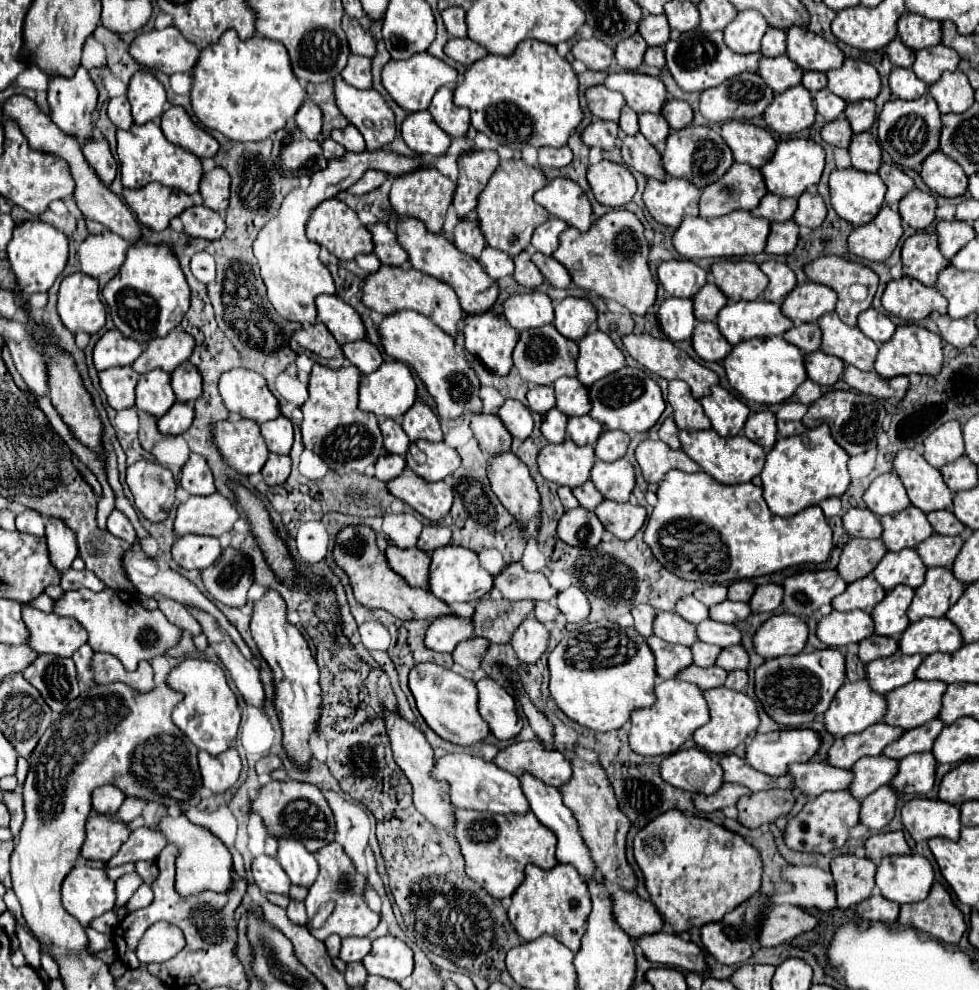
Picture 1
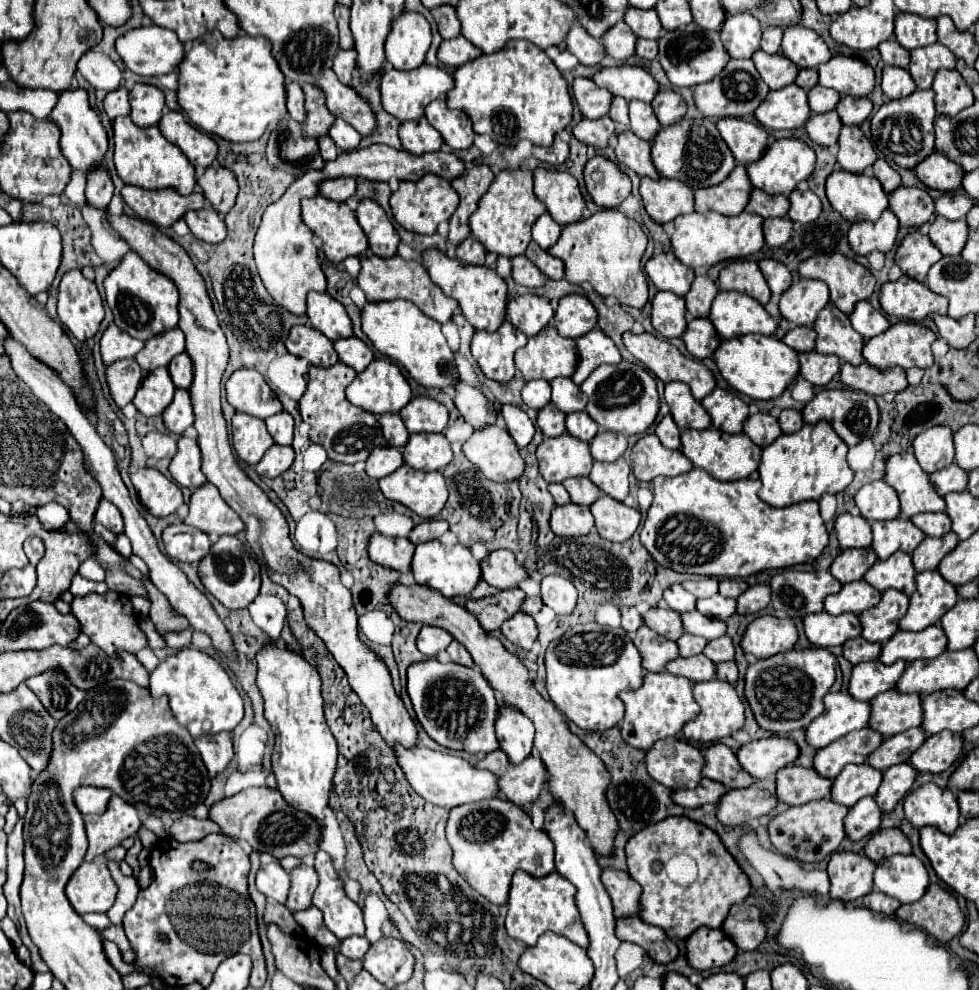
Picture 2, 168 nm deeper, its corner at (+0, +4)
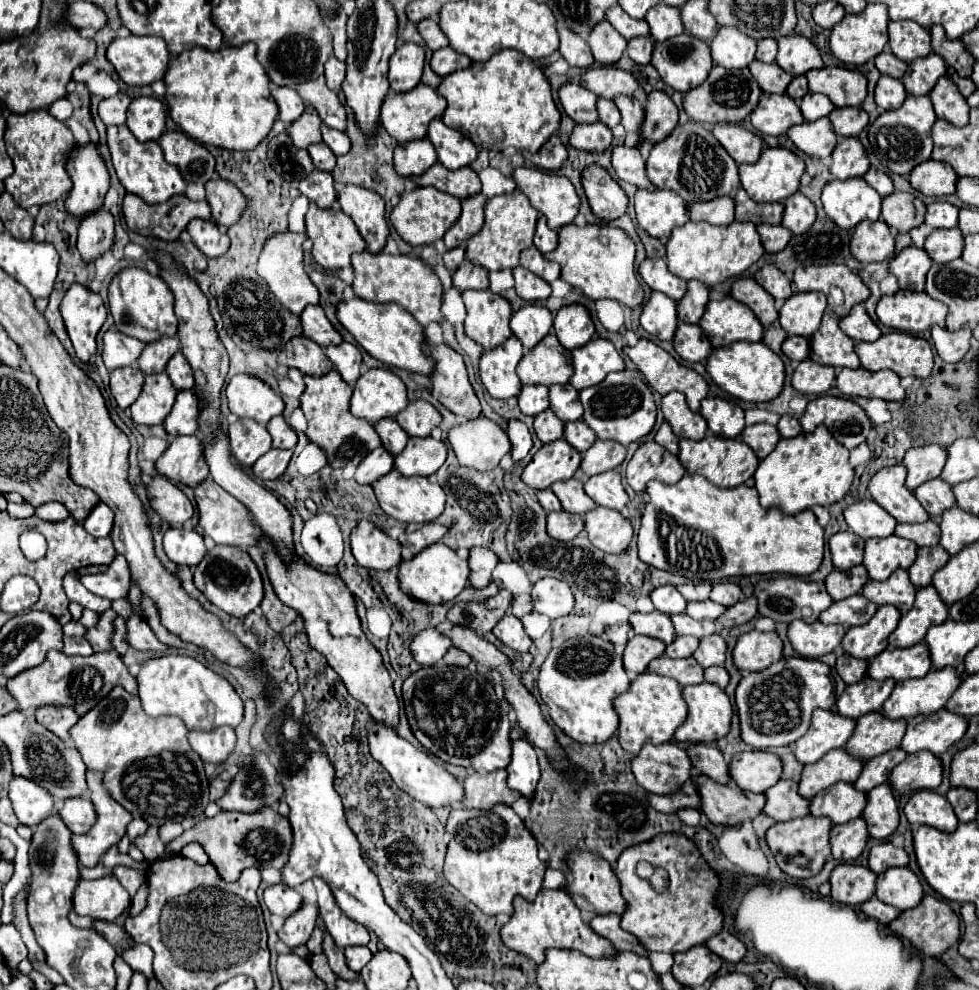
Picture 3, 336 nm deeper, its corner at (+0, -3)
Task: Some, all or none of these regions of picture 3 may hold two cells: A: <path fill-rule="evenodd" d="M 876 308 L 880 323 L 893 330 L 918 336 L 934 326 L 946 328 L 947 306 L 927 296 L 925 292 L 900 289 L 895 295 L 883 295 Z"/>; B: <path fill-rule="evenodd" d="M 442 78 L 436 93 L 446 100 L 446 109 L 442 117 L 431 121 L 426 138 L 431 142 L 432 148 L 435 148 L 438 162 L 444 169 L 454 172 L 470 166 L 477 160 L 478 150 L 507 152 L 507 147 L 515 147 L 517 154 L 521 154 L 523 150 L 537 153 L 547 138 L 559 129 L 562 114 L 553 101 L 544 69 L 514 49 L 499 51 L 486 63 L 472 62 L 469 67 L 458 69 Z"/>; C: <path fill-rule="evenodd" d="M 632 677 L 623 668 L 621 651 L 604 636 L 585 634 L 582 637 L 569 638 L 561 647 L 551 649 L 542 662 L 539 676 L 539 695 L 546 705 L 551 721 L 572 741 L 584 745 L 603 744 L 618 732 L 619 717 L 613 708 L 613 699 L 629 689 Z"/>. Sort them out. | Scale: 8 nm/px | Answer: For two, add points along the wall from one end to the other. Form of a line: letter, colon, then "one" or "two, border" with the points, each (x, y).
A: one
B: two, border (440, 118), (445, 124), (458, 130), (478, 149)
C: one

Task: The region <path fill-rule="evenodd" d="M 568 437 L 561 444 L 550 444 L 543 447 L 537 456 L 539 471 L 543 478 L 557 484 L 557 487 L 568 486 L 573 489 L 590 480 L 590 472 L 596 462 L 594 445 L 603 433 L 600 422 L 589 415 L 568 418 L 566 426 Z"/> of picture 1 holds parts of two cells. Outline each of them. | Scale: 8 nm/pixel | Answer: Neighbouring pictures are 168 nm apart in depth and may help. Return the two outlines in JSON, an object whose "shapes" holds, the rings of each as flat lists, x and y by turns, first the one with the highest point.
{"shapes":[[[589,415,568,418,566,426,568,438,579,446,594,446,603,433,600,422]],[[566,438,561,444,543,447,537,456,543,478,573,489,590,480,590,472,596,462,594,446,579,446]]]}

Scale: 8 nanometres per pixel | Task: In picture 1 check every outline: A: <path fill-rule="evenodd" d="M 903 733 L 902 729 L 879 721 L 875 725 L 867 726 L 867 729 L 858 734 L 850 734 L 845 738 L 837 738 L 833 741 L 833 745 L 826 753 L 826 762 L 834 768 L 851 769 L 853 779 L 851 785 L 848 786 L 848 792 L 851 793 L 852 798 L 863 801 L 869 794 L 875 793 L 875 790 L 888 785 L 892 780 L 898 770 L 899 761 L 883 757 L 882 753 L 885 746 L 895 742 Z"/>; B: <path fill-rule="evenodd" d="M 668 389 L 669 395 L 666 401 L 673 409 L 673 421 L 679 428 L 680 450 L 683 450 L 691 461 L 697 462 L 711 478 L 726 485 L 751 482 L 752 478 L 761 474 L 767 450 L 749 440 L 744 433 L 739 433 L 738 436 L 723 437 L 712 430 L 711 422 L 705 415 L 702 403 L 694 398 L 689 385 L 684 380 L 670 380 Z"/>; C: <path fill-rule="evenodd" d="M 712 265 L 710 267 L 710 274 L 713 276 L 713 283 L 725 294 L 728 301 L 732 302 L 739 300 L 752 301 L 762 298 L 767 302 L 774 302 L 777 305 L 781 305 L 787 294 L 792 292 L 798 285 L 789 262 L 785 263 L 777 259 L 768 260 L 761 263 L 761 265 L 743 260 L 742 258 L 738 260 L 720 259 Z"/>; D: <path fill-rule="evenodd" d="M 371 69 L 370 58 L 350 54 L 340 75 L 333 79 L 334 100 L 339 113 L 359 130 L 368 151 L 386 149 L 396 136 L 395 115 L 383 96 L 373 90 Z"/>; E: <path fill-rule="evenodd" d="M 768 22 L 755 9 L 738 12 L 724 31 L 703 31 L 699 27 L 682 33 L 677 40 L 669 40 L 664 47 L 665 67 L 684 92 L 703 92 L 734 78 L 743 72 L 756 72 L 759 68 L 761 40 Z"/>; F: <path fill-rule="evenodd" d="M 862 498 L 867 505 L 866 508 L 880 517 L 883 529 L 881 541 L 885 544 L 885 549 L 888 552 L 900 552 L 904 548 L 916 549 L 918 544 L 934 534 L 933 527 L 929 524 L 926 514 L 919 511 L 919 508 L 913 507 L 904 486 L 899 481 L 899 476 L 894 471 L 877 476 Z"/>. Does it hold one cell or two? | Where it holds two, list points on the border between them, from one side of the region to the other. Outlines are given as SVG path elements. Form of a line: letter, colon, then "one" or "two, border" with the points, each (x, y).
A: two, border (881, 755), (863, 756), (851, 768)
B: two, border (711, 429), (682, 429), (679, 431)
C: two, border (760, 265), (760, 269), (767, 279), (767, 285), (761, 297)
D: two, border (340, 75), (347, 83), (359, 89), (371, 87)
E: two, border (724, 31), (723, 41), (733, 51), (740, 54), (759, 52)
F: two, border (912, 505), (896, 511), (880, 517)

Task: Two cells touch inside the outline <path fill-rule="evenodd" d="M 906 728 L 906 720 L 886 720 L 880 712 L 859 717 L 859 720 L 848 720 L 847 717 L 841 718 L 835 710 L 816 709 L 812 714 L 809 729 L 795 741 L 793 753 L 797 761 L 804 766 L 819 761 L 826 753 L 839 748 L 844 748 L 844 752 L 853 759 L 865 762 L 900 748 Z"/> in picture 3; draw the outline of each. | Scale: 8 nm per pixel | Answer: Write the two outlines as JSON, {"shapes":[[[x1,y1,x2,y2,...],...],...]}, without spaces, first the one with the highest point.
{"shapes":[[[816,709,809,729,793,746,797,761,806,766,822,759,826,753,844,748,855,729,855,720,841,718,835,710]],[[880,712,855,720,855,729,844,746,844,752,863,762,887,751,900,748,907,728,906,720,886,720]]]}

